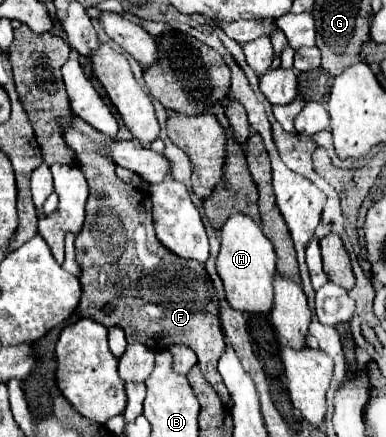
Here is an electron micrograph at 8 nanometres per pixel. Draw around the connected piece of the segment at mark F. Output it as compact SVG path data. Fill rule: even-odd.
M75 114L61 118L61 126L65 144L77 154L89 182L85 224L75 238L75 258L81 268L79 282L83 286L79 316L91 318L105 328L121 326L129 344L139 342L153 352L169 350L175 344L189 346L199 358L205 380L223 402L229 402L229 392L217 372L217 362L227 344L221 328L219 298L207 270L195 260L185 260L169 252L157 240L149 196L125 184L115 174L113 160L97 154L99 144L105 140L99 130ZM105 304L113 304L111 314L101 312Z

